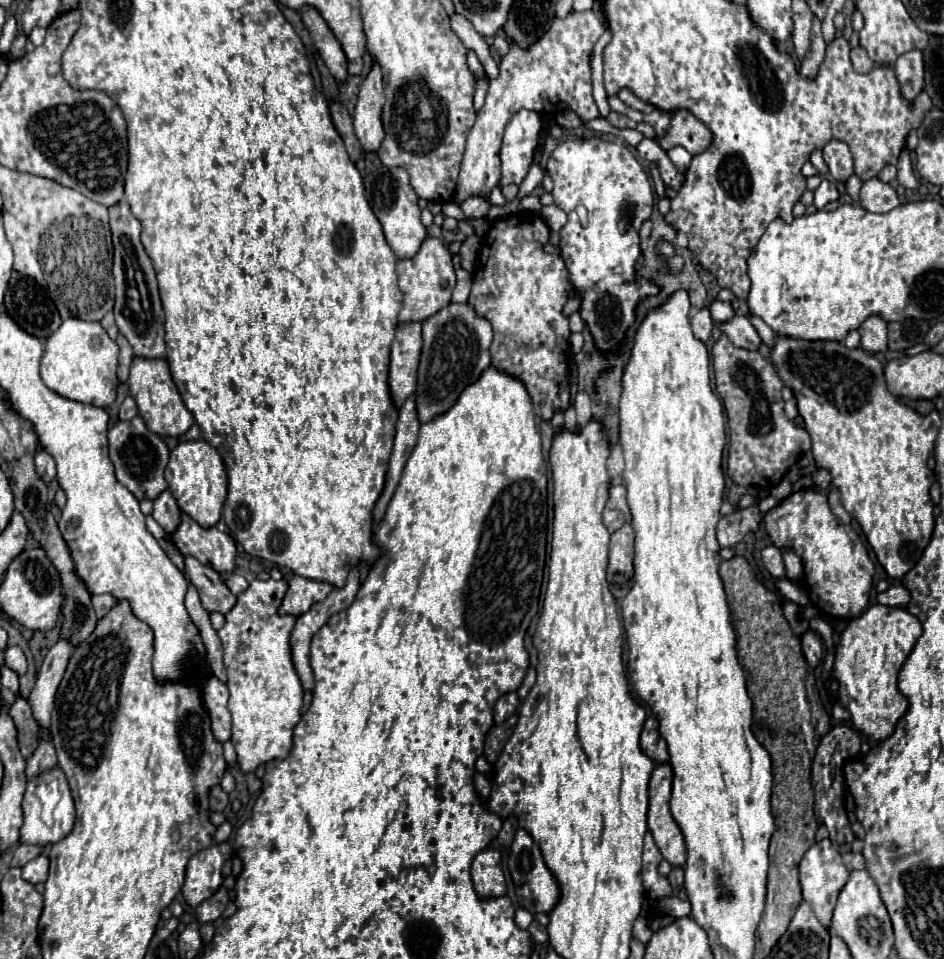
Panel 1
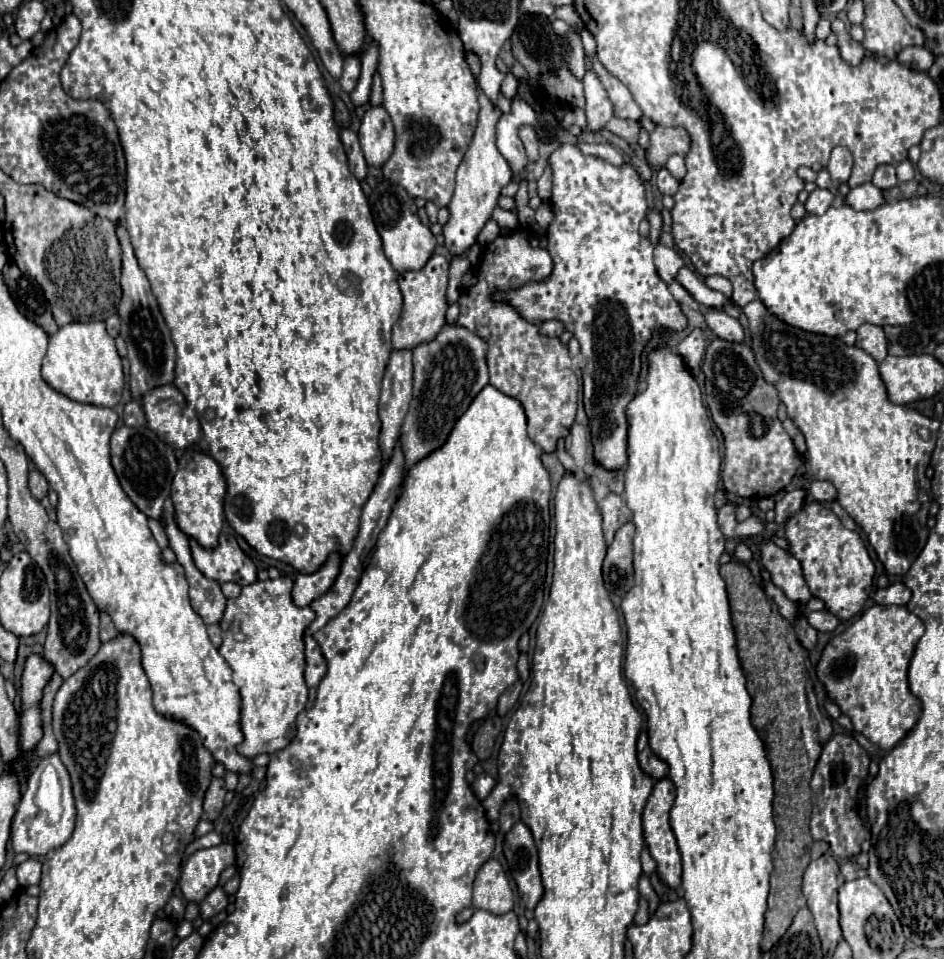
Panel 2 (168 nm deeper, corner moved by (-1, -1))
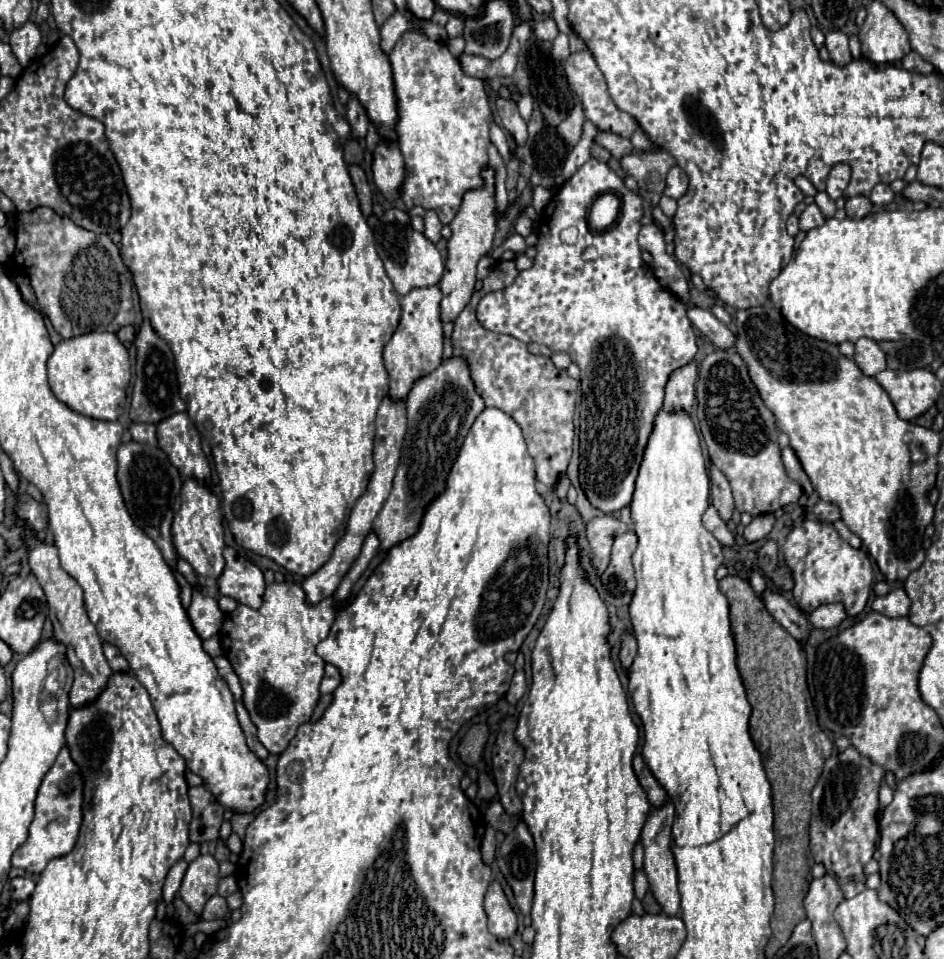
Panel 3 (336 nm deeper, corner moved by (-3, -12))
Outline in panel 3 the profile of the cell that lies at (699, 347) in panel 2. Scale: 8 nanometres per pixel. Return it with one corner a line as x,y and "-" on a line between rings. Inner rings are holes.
696,361
676,369
666,383
666,397
664,397
664,411
678,413
678,411
692,411
696,403
694,383
698,377

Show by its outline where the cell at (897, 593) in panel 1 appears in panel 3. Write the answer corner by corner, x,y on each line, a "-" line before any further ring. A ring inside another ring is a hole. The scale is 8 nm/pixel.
894,589
884,597
876,597
872,601
872,609
886,617
904,617
910,609
910,599
904,589

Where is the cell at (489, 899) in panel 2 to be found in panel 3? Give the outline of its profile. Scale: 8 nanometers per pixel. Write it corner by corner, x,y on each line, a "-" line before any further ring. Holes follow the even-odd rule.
498,881
488,887
484,909
488,915
488,929
494,937
512,939
516,935
516,913
512,911

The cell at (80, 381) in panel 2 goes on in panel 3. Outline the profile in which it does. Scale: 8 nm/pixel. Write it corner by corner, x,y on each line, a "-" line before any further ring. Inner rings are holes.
92,331
60,341
48,359
48,379
56,397
70,409
100,421
116,421
120,417
130,377
130,355
114,333

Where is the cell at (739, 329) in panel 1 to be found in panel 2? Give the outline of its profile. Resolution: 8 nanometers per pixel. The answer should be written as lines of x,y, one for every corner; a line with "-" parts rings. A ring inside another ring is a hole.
708,310
706,312
706,324
722,340
744,342
744,328
742,328
742,324
736,318
724,314
724,310

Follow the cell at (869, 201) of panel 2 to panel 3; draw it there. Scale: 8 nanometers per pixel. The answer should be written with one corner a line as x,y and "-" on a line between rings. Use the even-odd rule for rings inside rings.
850,197
846,199
846,215
852,217
852,219
862,219
864,215
868,215
872,209
872,203
868,197

